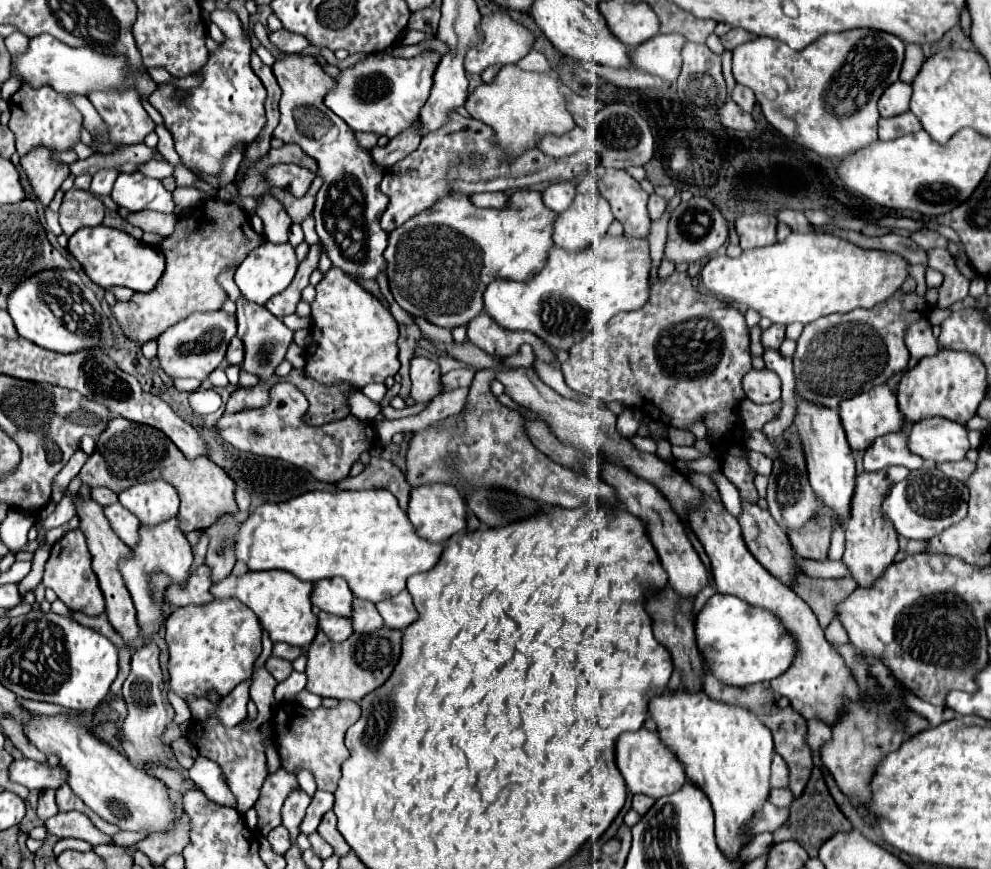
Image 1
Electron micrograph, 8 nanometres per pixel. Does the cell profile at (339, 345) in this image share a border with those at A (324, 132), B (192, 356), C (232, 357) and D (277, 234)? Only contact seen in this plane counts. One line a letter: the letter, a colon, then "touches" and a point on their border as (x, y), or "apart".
A: touches (342, 270)
B: apart
C: apart
D: apart

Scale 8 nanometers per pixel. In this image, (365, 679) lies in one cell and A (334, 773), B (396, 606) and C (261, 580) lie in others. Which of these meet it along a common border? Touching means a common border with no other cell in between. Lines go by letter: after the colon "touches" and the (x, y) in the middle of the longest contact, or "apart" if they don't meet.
A: touches (349, 700)
B: touches (393, 628)
C: touches (313, 638)

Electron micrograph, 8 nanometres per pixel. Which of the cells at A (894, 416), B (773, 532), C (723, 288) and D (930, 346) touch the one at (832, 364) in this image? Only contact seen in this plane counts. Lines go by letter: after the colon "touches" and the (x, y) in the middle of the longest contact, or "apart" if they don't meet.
A: touches (859, 394)
B: apart
C: touches (853, 310)
D: touches (904, 333)

